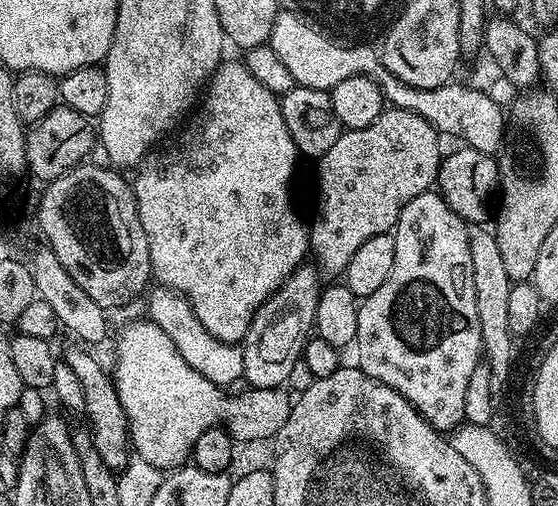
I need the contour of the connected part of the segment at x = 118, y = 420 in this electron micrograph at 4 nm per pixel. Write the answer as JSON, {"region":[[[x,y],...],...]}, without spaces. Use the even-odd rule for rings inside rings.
{"region":[[[76,346],[80,348],[68,348],[62,352],[62,360],[68,363],[68,372],[70,376],[77,380],[77,385],[81,387],[82,394],[84,395],[84,406],[82,409],[83,415],[88,415],[87,427],[92,434],[92,441],[94,442],[94,450],[98,450],[98,458],[102,458],[102,462],[106,462],[106,466],[117,474],[124,471],[124,467],[128,465],[129,460],[132,459],[134,452],[130,447],[130,441],[128,438],[128,419],[126,418],[126,412],[122,410],[122,402],[116,394],[116,388],[113,379],[104,370],[103,366],[91,356],[89,349],[84,346]]]}

